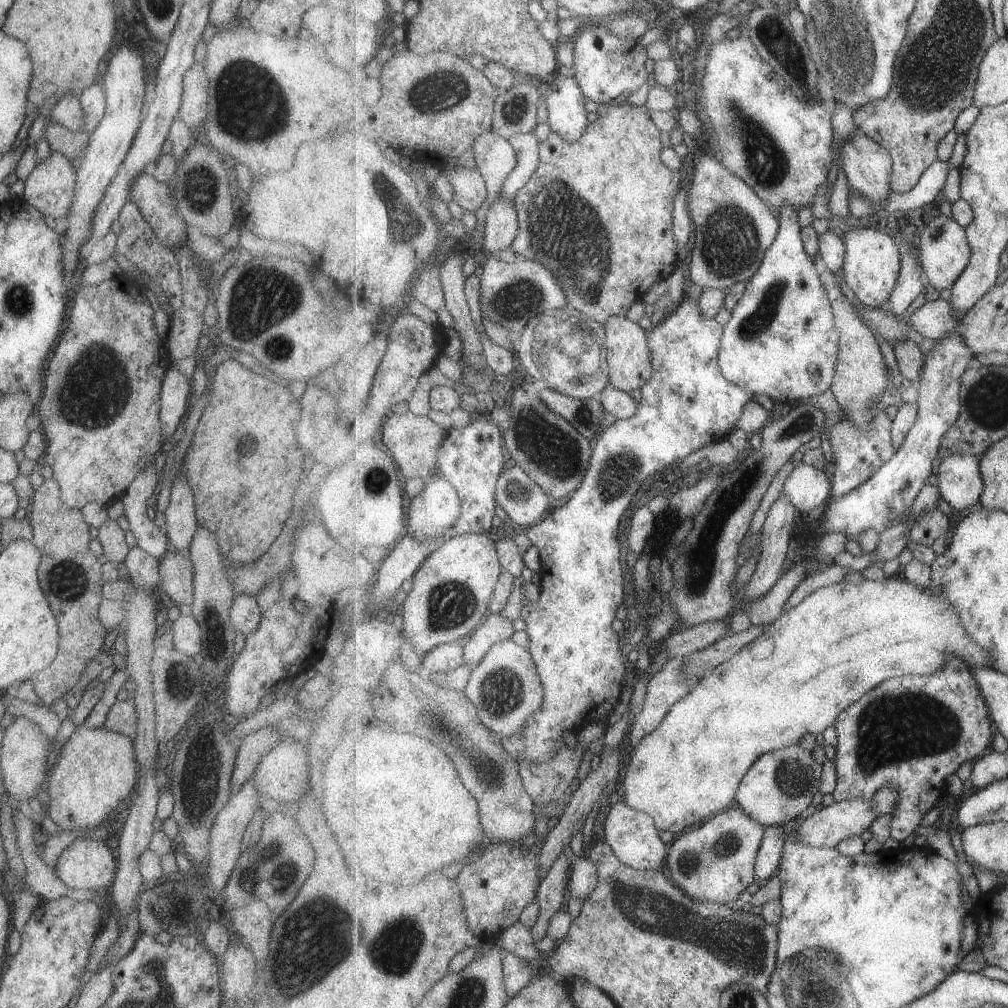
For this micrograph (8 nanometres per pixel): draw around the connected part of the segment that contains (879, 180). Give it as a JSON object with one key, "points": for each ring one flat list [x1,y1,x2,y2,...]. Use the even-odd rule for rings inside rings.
{"points":[[857,128,857,132,853,132,845,144,843,144,843,156,841,156,841,162,843,162,843,170,847,174,848,182,852,188,859,190,864,194,864,197,871,202,881,202,885,198,889,198,889,191,891,188,891,178,893,176,893,158,887,148,883,148,877,140,869,138,867,134]]}

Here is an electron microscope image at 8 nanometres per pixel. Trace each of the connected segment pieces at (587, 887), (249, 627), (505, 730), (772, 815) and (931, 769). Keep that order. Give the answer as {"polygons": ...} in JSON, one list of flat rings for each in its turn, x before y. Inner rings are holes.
{"polygons":[[[587,856,576,858,569,877,568,896,586,899,597,888,599,872]],[[247,594,234,595,229,618,236,633,248,635,254,632,261,620,260,610,254,597]],[[509,639,495,644,483,662,473,669,471,682,465,692,478,708,483,724,498,736,505,738,523,734,529,716,543,706,544,684,541,684,542,676,537,666,533,662,531,647,522,647]],[[800,745,790,746,773,754,767,754,763,758,757,760,755,768,751,768,751,772,747,772,745,780,737,791,735,803,737,806,743,808,749,816,759,821,763,826,784,826,794,818,804,816,807,808,813,802,813,796,819,792,819,780,821,780,821,770,823,770,823,763,817,763,811,757,811,751,807,751]],[[955,654,947,656,943,670,930,675,909,675,884,680,863,694,834,724,837,732,835,802,865,798,871,800,883,786,895,784,898,799,891,813,890,836,901,845,921,826,931,808,947,794,947,778,961,764,977,758,995,736,990,705,974,677,973,668]]]}

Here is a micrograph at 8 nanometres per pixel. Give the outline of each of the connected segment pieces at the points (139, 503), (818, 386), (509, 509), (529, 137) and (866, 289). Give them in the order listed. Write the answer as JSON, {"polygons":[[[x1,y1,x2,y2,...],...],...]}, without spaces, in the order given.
{"polygons":[[[160,463,147,464,119,498,123,503,123,515,135,537,136,546,157,559,164,556,169,544,164,529,157,527,147,517,145,501,154,496,159,466]],[[785,204,785,206,781,206,779,218,780,229,778,230,778,235,776,236,775,242,771,245,770,250,766,252,766,259,763,260,762,267,759,268,757,274,752,276,746,283,745,294,743,294,741,300,737,303,735,310,733,310,731,320,723,325,724,335,720,346,719,364,727,380,730,380,733,384,741,386,743,390,747,390,747,392,751,392,751,394,755,396,767,394,772,400,775,400,774,403,779,402,784,405,785,409,790,409,793,402,811,398,823,394,826,390,831,390,833,380,835,380,837,362,839,362,839,350,841,350,839,347,839,340,841,340,841,334,839,334,838,325,835,324,832,301,831,298,827,296,827,290,825,286,823,286,822,274,817,272,817,268,815,268,815,264,813,264,813,258,807,254,802,239,802,228,799,226,799,220,797,220,798,212,795,212,795,208,793,208,791,204]],[[518,465,499,477,496,496,500,506,519,526,532,527,552,508,552,498]],[[534,132,518,134,513,136,510,141,517,152,517,168,505,180,500,195,509,198,511,204,515,205,515,198,517,198,519,190,533,178,533,174,537,172,537,168,541,164,539,148,541,141,535,136]],[[873,227,845,229,843,238,847,248,843,268,846,284,866,307,883,308,897,286,902,269,900,246,889,234]]]}

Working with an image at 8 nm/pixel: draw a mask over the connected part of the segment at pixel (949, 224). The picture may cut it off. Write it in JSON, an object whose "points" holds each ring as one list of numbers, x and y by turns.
{"points":[[940,215,925,223,919,231,919,248,927,284,937,289,951,289,969,266,972,250,966,228,953,217]]}

